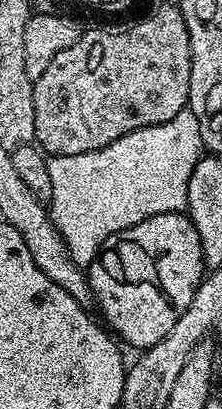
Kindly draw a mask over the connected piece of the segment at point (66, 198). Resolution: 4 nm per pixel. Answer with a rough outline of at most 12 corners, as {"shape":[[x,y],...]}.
{"shape":[[194,112],[51,155],[50,213],[74,264],[187,211]]}

